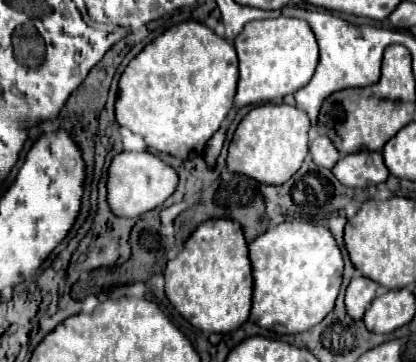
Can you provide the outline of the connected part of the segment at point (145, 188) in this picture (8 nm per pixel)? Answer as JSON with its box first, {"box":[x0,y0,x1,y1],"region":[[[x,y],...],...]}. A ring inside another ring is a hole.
{"box":[108,152,178,218],"region":[[[120,152],[108,168],[108,204],[112,214],[120,218],[138,218],[140,214],[160,206],[178,184],[176,172],[150,152]]]}

